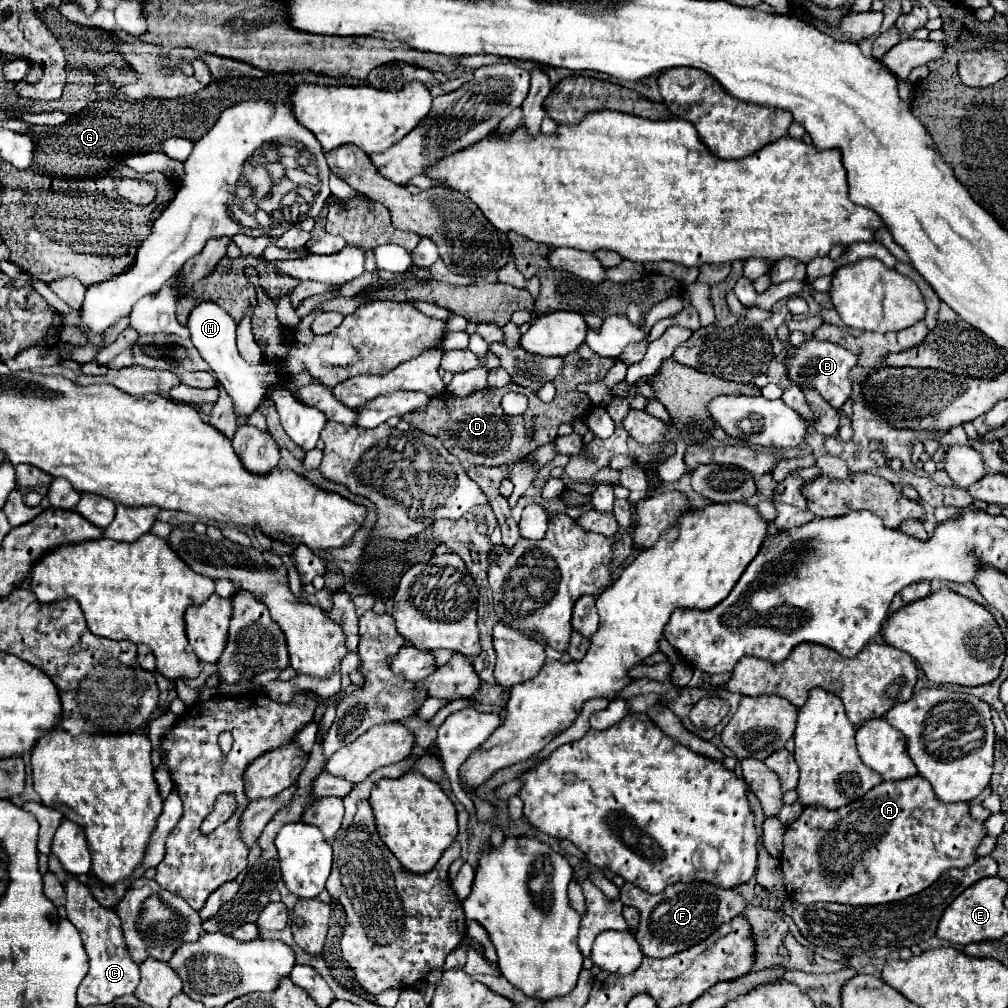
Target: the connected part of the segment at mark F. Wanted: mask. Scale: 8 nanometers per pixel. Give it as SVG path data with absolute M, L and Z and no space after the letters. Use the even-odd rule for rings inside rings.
M624 882L620 888L620 900L624 906L634 906L640 912L640 924L634 932L636 942L642 952L652 958L668 958L676 952L684 952L690 946L700 944L724 922L742 914L746 902L736 890L716 888L708 882L688 882L688 884L670 884L660 894L648 894L636 888L630 882Z

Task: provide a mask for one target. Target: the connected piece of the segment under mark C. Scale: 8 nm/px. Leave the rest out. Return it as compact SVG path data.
M68 874L64 882L64 890L66 890L66 906L64 906L66 916L78 928L88 954L88 974L78 986L78 1004L80 1006L108 1004L118 996L132 994L140 982L140 972L138 972L138 964L128 956L128 950L124 948L118 914L110 908L104 908L92 896L92 892L88 892L88 886L82 884L74 874Z

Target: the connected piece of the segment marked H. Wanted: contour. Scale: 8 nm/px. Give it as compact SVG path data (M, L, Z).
M204 300L198 306L194 306L194 310L188 316L186 328L190 330L190 340L198 348L200 356L208 362L208 366L216 374L218 382L232 396L236 416L252 414L256 410L256 406L260 404L260 400L264 398L266 388L270 384L278 382L276 368L270 364L258 364L258 368L254 368L240 358L240 354L236 350L236 322L224 308L220 308L212 300Z

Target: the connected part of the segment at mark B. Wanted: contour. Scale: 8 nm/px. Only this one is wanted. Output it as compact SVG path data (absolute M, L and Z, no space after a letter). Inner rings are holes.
M810 338L796 350L794 360L790 362L788 376L792 378L792 382L796 386L816 388L824 396L824 400L828 400L838 410L848 400L848 396L852 392L850 370L852 370L852 366L856 366L856 362L858 362L858 356L854 352L848 352L846 348L842 348L840 344L820 342L820 340Z

